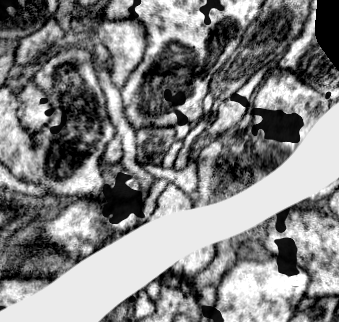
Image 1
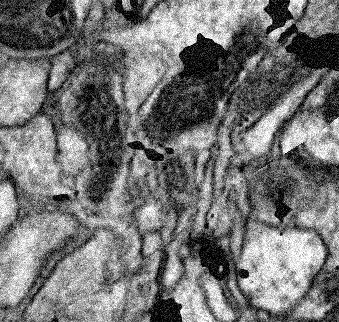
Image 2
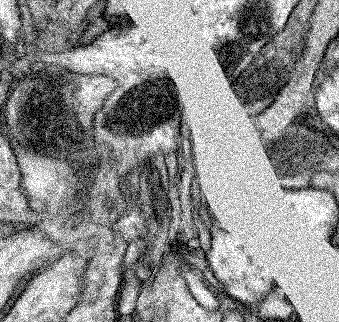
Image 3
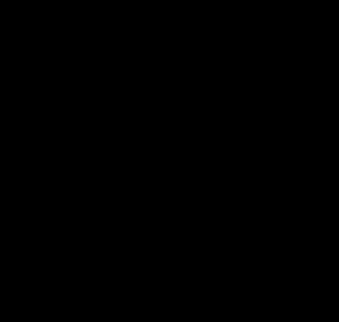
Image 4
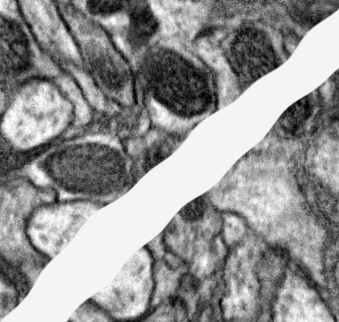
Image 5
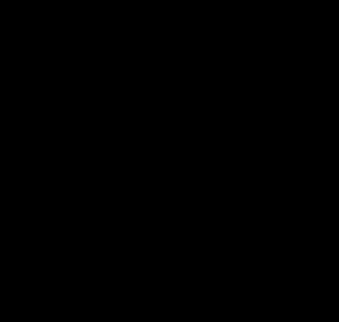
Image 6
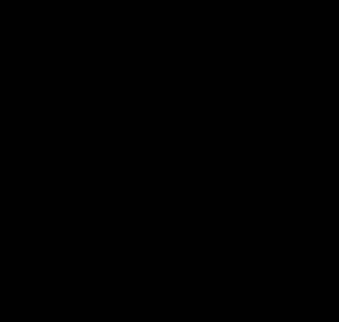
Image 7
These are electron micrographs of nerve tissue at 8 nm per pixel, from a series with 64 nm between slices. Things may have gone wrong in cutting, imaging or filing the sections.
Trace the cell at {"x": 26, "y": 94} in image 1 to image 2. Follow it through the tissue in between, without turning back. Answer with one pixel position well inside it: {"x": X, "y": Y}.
{"x": 73, "y": 153}

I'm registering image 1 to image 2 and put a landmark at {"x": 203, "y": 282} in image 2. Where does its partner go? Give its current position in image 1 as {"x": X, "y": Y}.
{"x": 174, "y": 321}

